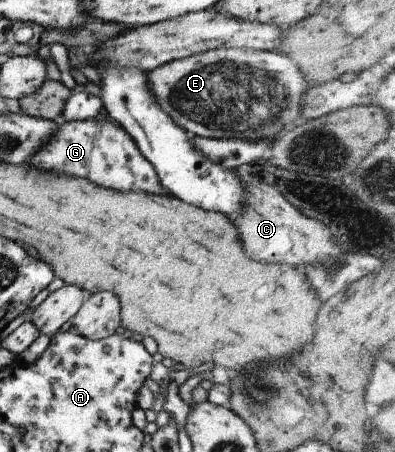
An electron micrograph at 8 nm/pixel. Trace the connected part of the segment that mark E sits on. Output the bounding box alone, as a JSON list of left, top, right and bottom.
[148,48,306,140]

